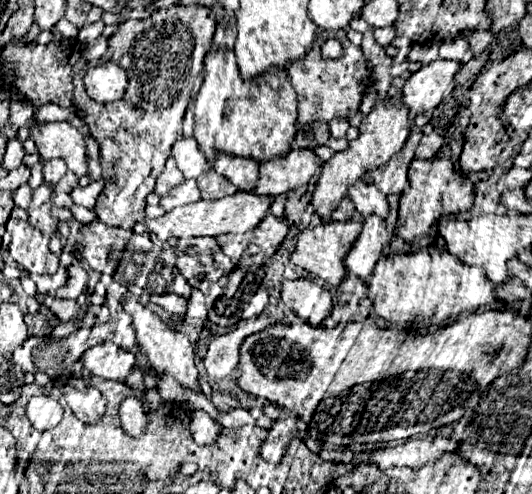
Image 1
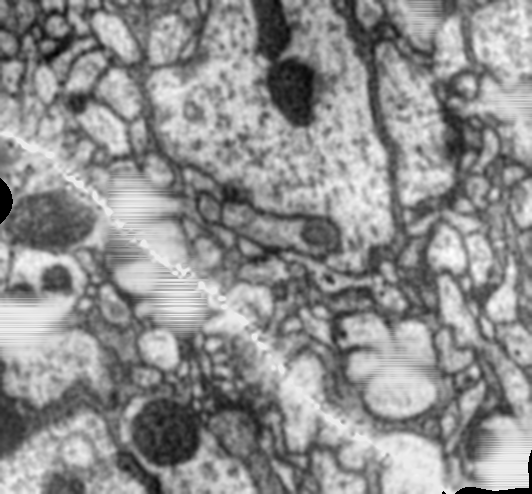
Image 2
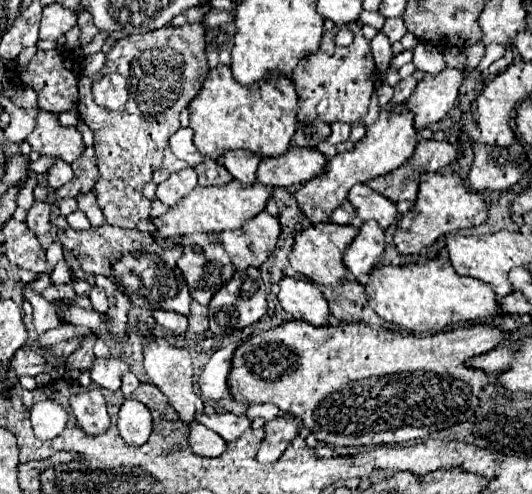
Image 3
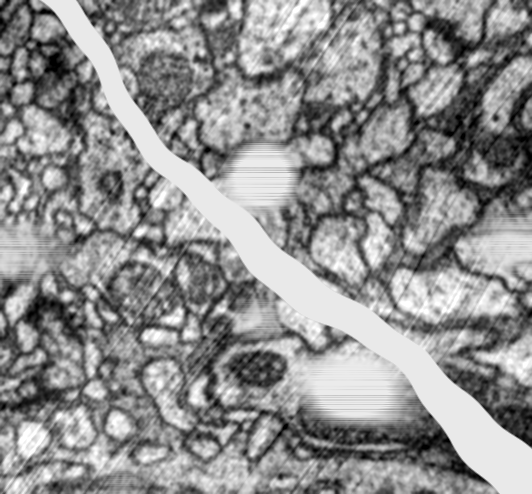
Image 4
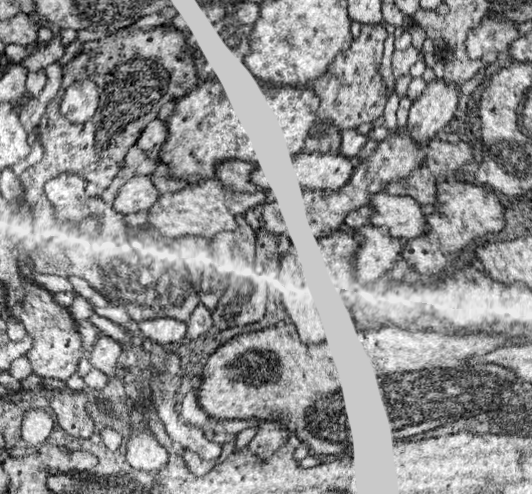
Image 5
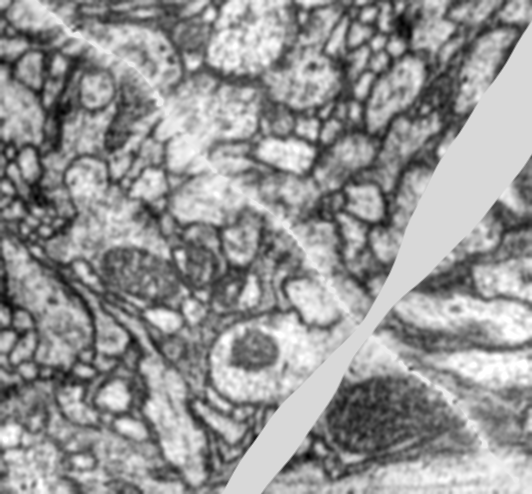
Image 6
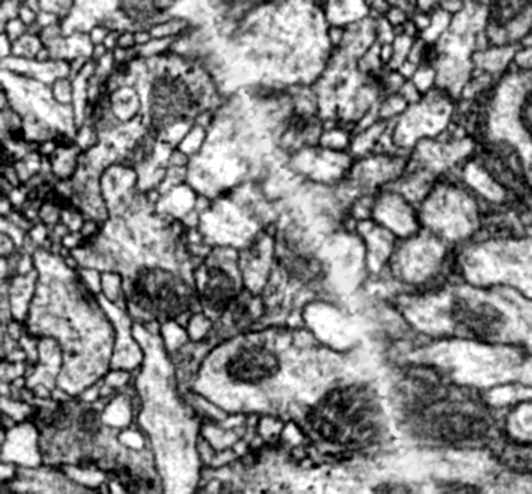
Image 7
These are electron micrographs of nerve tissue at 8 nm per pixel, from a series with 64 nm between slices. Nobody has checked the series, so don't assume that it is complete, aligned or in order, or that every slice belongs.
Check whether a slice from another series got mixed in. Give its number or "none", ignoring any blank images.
2

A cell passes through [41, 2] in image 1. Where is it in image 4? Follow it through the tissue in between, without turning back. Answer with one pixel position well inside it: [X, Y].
[49, 28]

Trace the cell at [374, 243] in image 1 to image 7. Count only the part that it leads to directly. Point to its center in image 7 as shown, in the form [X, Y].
[380, 242]

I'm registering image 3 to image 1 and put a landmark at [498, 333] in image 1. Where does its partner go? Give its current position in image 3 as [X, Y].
[491, 340]

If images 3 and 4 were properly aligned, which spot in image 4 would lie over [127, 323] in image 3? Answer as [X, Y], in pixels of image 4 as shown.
[115, 337]

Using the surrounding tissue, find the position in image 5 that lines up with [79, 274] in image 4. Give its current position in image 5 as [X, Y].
[60, 268]

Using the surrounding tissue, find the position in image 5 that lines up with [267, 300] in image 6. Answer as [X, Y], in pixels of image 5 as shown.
[269, 312]

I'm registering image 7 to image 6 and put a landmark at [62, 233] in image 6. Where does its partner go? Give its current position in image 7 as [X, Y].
[92, 241]

